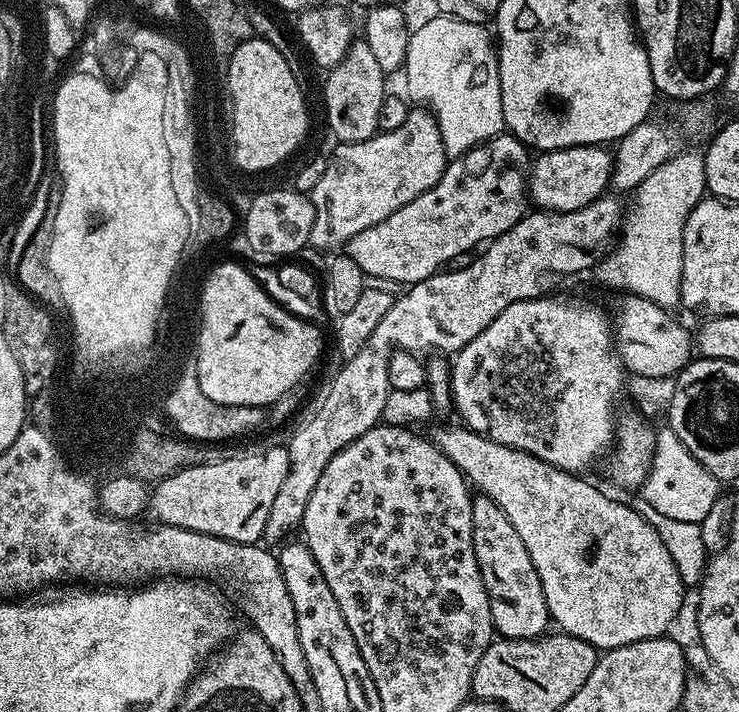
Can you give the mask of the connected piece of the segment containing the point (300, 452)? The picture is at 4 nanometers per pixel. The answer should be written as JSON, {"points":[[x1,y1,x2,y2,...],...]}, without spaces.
{"points":[[601,198,586,205,582,210,573,212,546,212,543,210,532,210,523,216,506,234,502,234,496,240,491,241,480,252,478,262,474,262,466,270,454,270,453,272,441,270,434,273,430,278,411,285,407,290,401,291,395,297,393,305,382,317,382,322,375,327,369,340,360,349,354,358,350,358,340,368,336,375,331,377,332,385,324,396,324,401,316,408,316,413,286,441,288,457,290,458,290,470,286,474,286,482,278,490,274,498,274,506,270,510,270,518,266,522,264,540,280,540,284,542,297,531,298,526,304,523,304,511,306,502,310,502,310,494,322,478,322,470,326,470,330,458,338,454,350,442,362,438,366,430,375,428,381,423,386,406,386,398,389,394,388,386,388,364,391,362,394,350,415,352,417,354,431,353,435,350,440,354,455,354,461,348,465,348,506,306,510,306,519,300,539,300,545,295,544,292,556,276,572,276,575,272,584,272,595,269,596,265,608,255,614,244,614,237,618,232,618,220,616,215,620,208,609,198]]}

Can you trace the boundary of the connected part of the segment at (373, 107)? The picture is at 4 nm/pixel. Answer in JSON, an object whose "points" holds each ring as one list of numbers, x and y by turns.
{"points":[[362,38,357,39,350,46,346,58,325,76,328,77,324,80,324,112,328,115,329,130,337,136,335,139,341,144,361,144,369,140,371,136,377,135,381,131,380,111,386,95,386,89,384,89,386,73,382,70,382,66,378,66,368,43]]}

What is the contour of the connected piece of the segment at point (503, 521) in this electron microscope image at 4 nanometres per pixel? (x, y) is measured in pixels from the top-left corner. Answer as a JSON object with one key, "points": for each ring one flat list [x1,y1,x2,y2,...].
{"points":[[489,496,472,497,472,545,490,602,493,629,506,640,534,640,545,635,550,617,538,570,534,570,526,546,522,546,518,530,510,526,510,518]]}

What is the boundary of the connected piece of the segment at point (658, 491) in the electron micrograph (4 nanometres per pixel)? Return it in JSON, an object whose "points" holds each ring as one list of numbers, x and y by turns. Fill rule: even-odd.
{"points":[[664,426,657,431,654,462,642,485,642,498,650,502,654,510,677,522,703,525,720,496,720,488,722,481,714,478,714,474,710,474,710,470,702,466,702,462,698,462,698,458,694,458,694,454,690,454,686,446,682,446,682,438,678,438,672,428]]}

